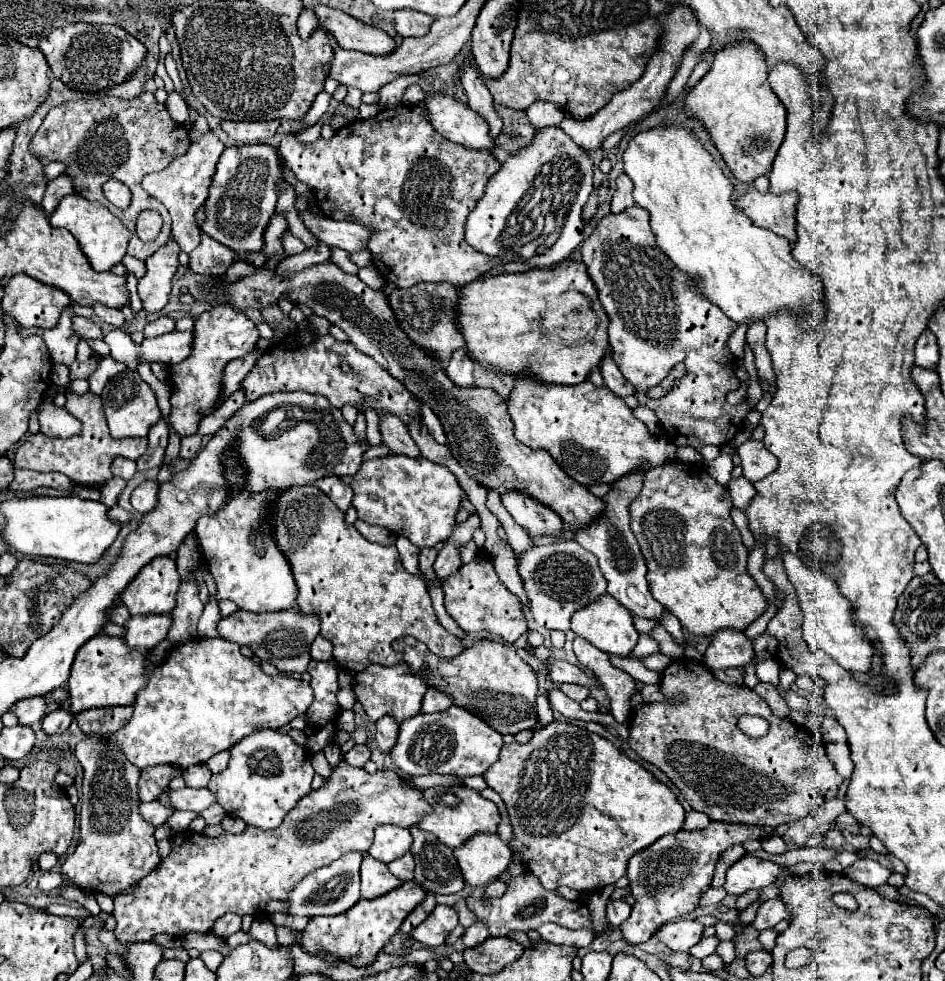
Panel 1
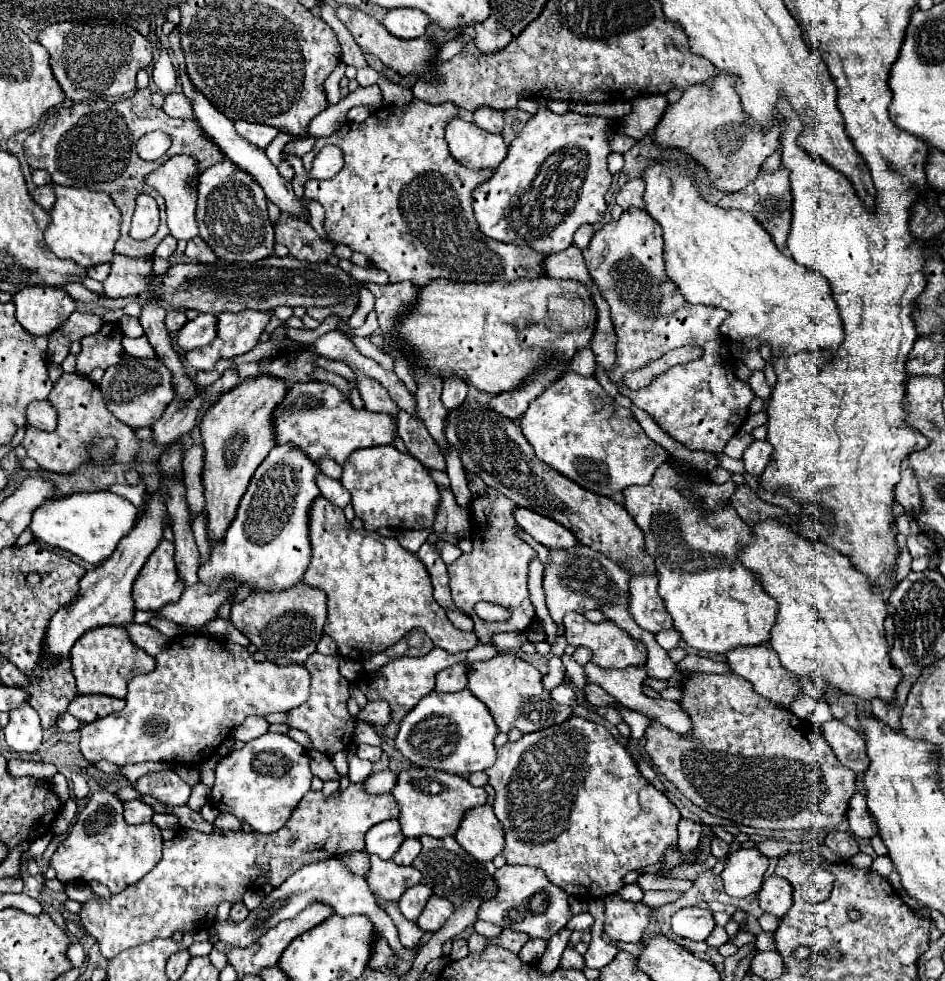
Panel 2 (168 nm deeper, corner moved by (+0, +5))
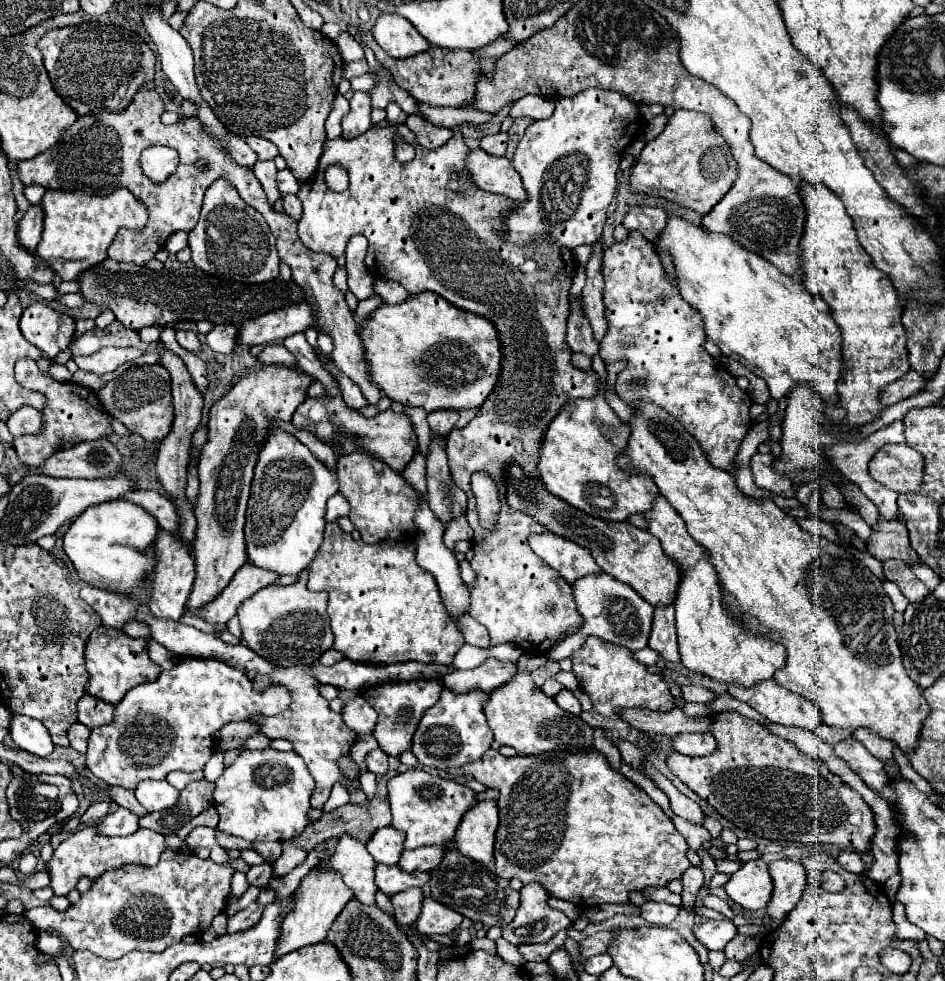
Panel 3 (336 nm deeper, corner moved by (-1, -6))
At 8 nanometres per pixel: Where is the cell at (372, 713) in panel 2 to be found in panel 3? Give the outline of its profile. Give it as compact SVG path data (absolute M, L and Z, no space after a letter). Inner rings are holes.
M357 696L343 704L341 718L357 734L371 734L371 728L377 722L377 712L361 696Z

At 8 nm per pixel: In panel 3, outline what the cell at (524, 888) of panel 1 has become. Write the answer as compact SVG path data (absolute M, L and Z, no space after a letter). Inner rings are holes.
M527 884L521 888L521 908L511 924L503 928L503 938L511 944L539 944L551 940L559 930L565 930L571 920L553 910L549 904L549 892L541 884Z

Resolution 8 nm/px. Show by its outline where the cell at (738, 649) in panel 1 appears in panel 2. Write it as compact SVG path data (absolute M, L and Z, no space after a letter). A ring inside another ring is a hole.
M744 645L726 653L730 669L748 679L754 689L780 707L788 707L800 693L798 679L782 669L778 655L766 645Z

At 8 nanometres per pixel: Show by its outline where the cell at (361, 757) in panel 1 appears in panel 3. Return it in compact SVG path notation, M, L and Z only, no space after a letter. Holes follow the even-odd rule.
M375 748L373 752L369 752L365 756L365 762L367 762L367 768L371 772L375 772L375 774L385 774L387 772L387 756L379 748Z

